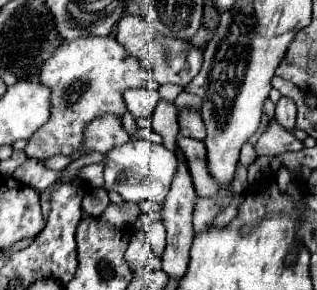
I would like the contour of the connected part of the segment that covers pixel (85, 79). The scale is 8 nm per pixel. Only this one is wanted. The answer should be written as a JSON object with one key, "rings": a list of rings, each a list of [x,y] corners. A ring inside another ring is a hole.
{"rings":[[[86,37],[74,41],[62,41],[52,57],[40,67],[40,83],[50,89],[50,119],[38,129],[24,153],[36,159],[48,159],[54,155],[72,155],[80,143],[84,127],[96,117],[114,113],[122,117],[126,103],[122,93],[130,87],[152,87],[158,85],[150,79],[150,73],[134,59],[116,39],[108,37]]]}

